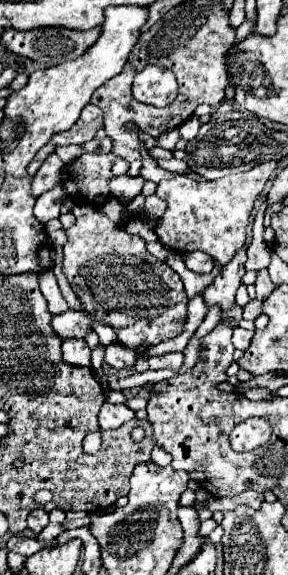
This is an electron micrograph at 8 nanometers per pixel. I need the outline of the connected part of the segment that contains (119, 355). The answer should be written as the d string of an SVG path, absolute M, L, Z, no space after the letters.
M109 345L105 349L105 361L113 369L129 369L137 361L137 353L133 349L123 347L123 345Z

